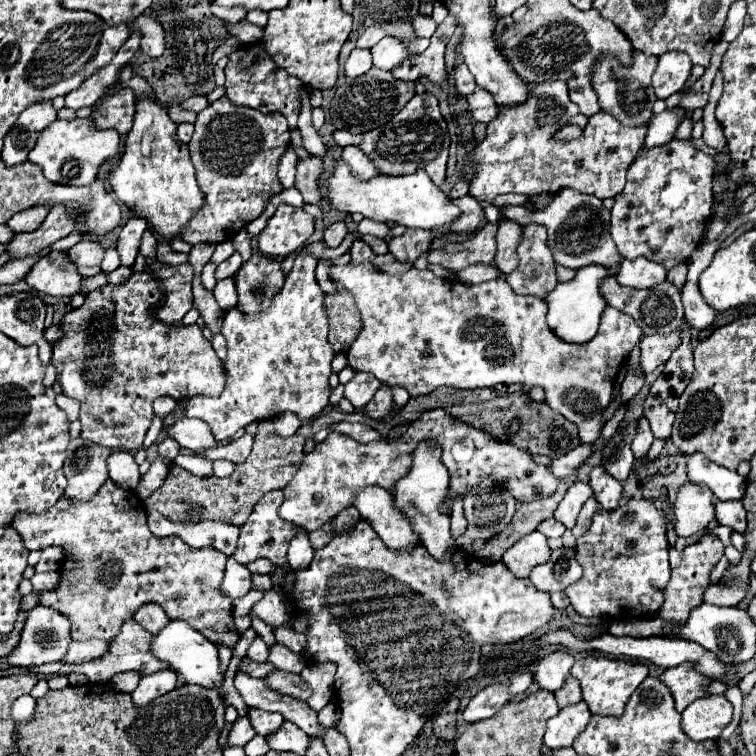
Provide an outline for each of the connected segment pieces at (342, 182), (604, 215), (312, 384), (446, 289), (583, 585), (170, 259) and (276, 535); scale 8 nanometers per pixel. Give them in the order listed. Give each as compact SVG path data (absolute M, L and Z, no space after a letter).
M338 162L334 174L328 180L328 200L334 208L354 214L360 212L366 218L402 224L406 228L422 228L422 230L438 230L454 224L460 216L460 208L448 198L434 182L426 176L422 168L410 176L374 176L370 180L358 180L350 174L346 164Z
M562 190L554 196L554 200L544 210L530 210L526 206L502 206L500 212L526 226L530 222L544 224L548 228L548 248L552 250L554 262L566 268L582 268L586 264L606 264L608 268L618 268L622 256L614 248L610 240L610 212L602 206L602 200L588 194L576 194L570 190Z
M298 254L292 270L286 274L284 286L274 294L268 310L262 310L258 314L244 314L238 308L230 308L224 314L224 324L220 332L228 342L228 356L224 360L226 388L216 398L190 396L186 398L184 406L186 416L204 420L210 426L216 440L228 440L234 434L240 434L248 424L256 420L274 418L282 412L292 412L296 414L298 420L310 420L328 406L330 396L328 378L332 374L330 364L334 358L334 348L328 342L330 318L324 306L324 292L314 276L316 264L318 260L314 256Z
M372 262L330 266L330 280L344 286L360 312L362 328L352 342L346 358L356 372L372 372L382 384L402 386L410 396L430 394L440 386L450 388L492 388L496 384L540 386L546 394L546 404L572 420L580 428L582 444L590 444L600 436L604 426L600 410L612 400L614 378L626 364L628 354L642 338L642 328L624 312L606 308L598 334L586 344L568 344L554 336L546 324L546 302L536 296L516 294L504 278L482 284L464 284L434 276L430 270L410 268L400 274L388 274Z
M630 498L624 506L618 506L610 512L598 512L592 520L592 526L586 534L576 540L578 562L584 566L582 578L566 588L570 604L580 616L618 616L622 612L632 612L634 616L656 614L662 606L662 592L670 580L670 562L668 562L668 538L666 538L666 512L660 510L652 500Z
M158 242L158 260L164 262L164 264L172 264L174 266L174 264L186 262L188 256L186 254L180 254L180 252L174 252L170 248L170 244L166 244L166 242Z
M272 490L268 492L266 496L262 496L258 500L258 504L254 506L248 522L244 526L240 526L240 538L238 538L238 546L232 554L232 558L240 564L248 564L256 558L268 558L268 560L274 560L274 564L278 564L278 572L272 574L274 578L274 588L278 590L280 596L286 596L286 584L290 584L292 578L292 570L288 566L288 560L286 560L286 550L288 550L288 542L290 542L290 536L294 536L294 532L298 532L298 526L282 520L278 516L278 506L282 504L282 492L280 490Z

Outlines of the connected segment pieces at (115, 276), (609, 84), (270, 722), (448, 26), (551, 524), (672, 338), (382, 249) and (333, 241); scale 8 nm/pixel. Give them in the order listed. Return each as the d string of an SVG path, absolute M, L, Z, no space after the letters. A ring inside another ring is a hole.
M121 265L113 272L108 273L108 281L110 284L123 284L133 274L133 270L130 267Z
M634 52L634 64L630 68L622 68L622 64L614 64L614 60L602 60L598 68L594 68L594 90L598 92L600 108L612 114L620 124L638 126L646 124L652 118L652 106L656 102L650 78L658 66L658 58L644 56L642 52Z
M252 708L248 712L248 718L250 718L254 730L264 738L274 734L284 724L284 718L278 712L262 712L260 708Z
M448 16L432 34L432 42L430 46L418 54L418 56L410 56L410 60L406 60L406 64L400 64L398 68L392 70L394 78L398 80L418 80L422 76L428 76L434 84L442 84L442 86L450 86L448 78L446 78L446 66L444 66L444 50L446 44L450 40L450 36L454 34L456 24L454 18Z
M550 518L550 520L546 520L538 526L538 532L542 532L546 538L558 538L558 536L564 534L564 530L566 530L566 526L556 522L554 518Z
M678 330L666 336L644 336L640 342L640 366L642 370L654 372L658 366L662 366L674 348L678 346Z
M362 236L362 240L372 248L374 254L386 254L388 252L388 246L382 238L376 238L376 236Z
M338 222L338 224L330 224L330 226L326 228L322 240L324 240L328 246L336 248L344 238L346 238L346 224L344 224L344 222Z

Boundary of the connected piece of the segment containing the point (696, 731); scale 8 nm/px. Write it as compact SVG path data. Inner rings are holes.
M708 694L708 696L702 696L698 700L694 700L692 704L686 706L686 710L682 712L682 730L686 732L686 736L694 742L700 742L700 740L718 740L722 728L732 720L732 704L724 698L724 696L716 696L716 694Z

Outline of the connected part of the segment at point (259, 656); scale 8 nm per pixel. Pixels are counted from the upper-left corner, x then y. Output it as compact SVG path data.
M260 636L254 638L254 642L250 644L246 656L248 656L250 660L254 660L254 662L266 662L266 658L268 658L268 646L264 644L264 640L262 640Z

